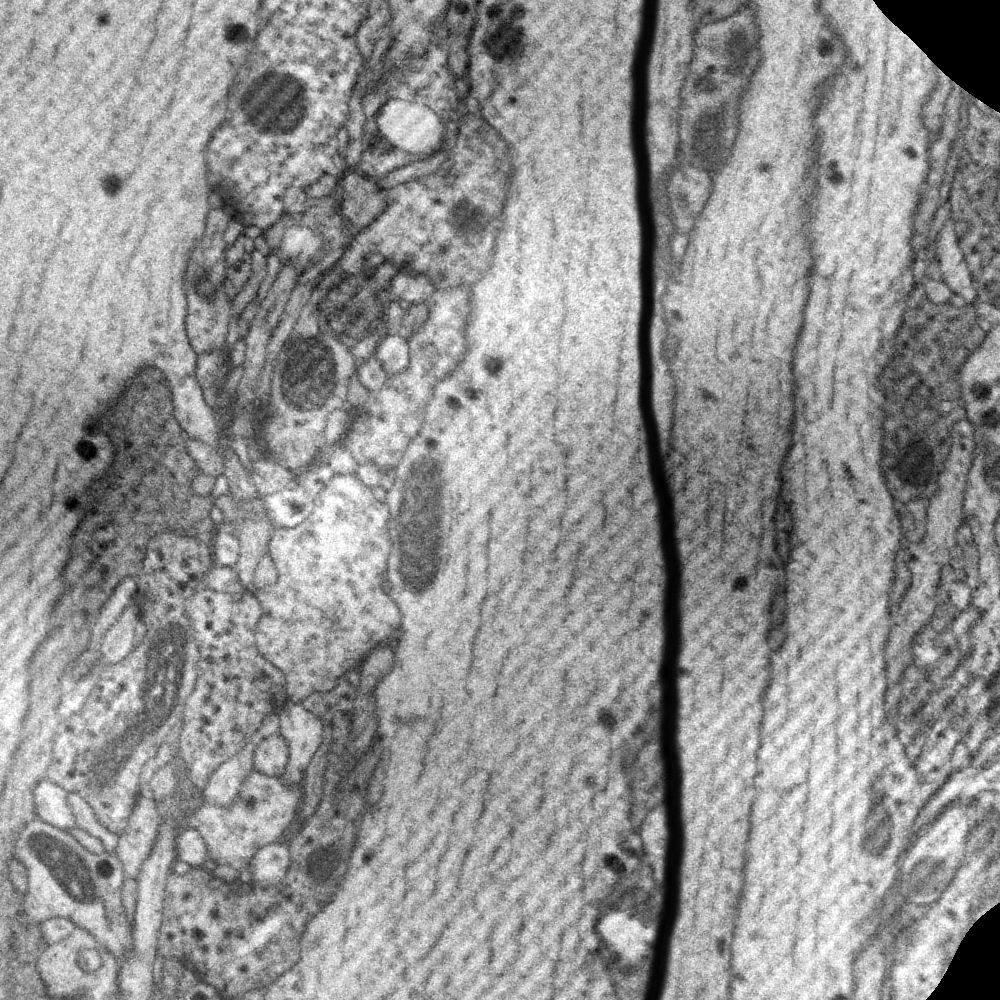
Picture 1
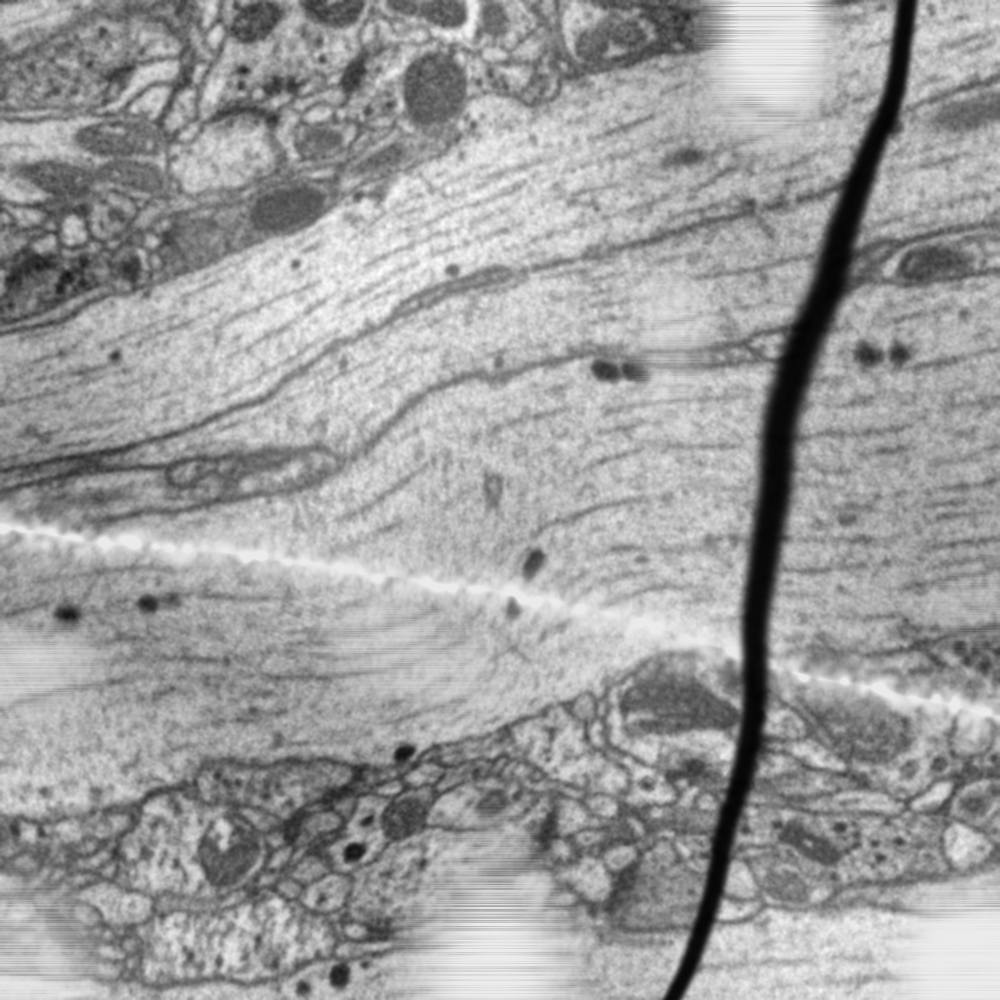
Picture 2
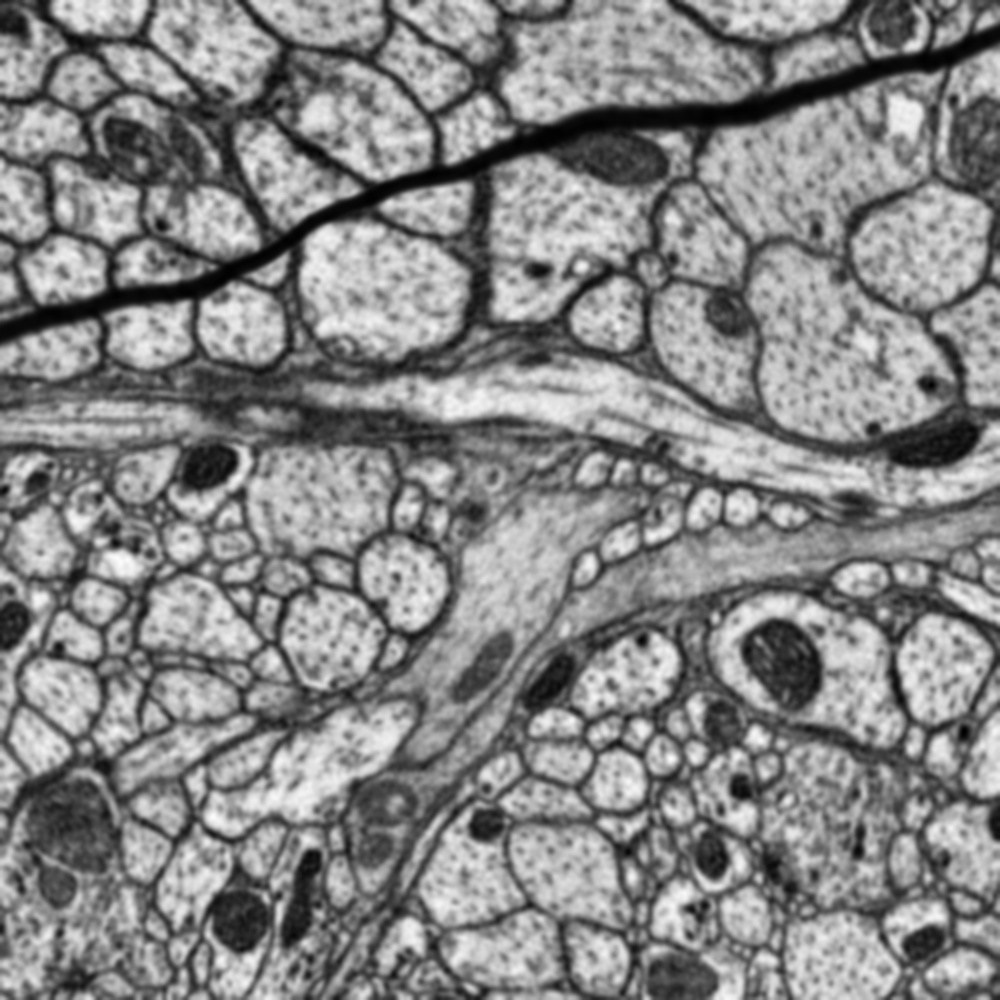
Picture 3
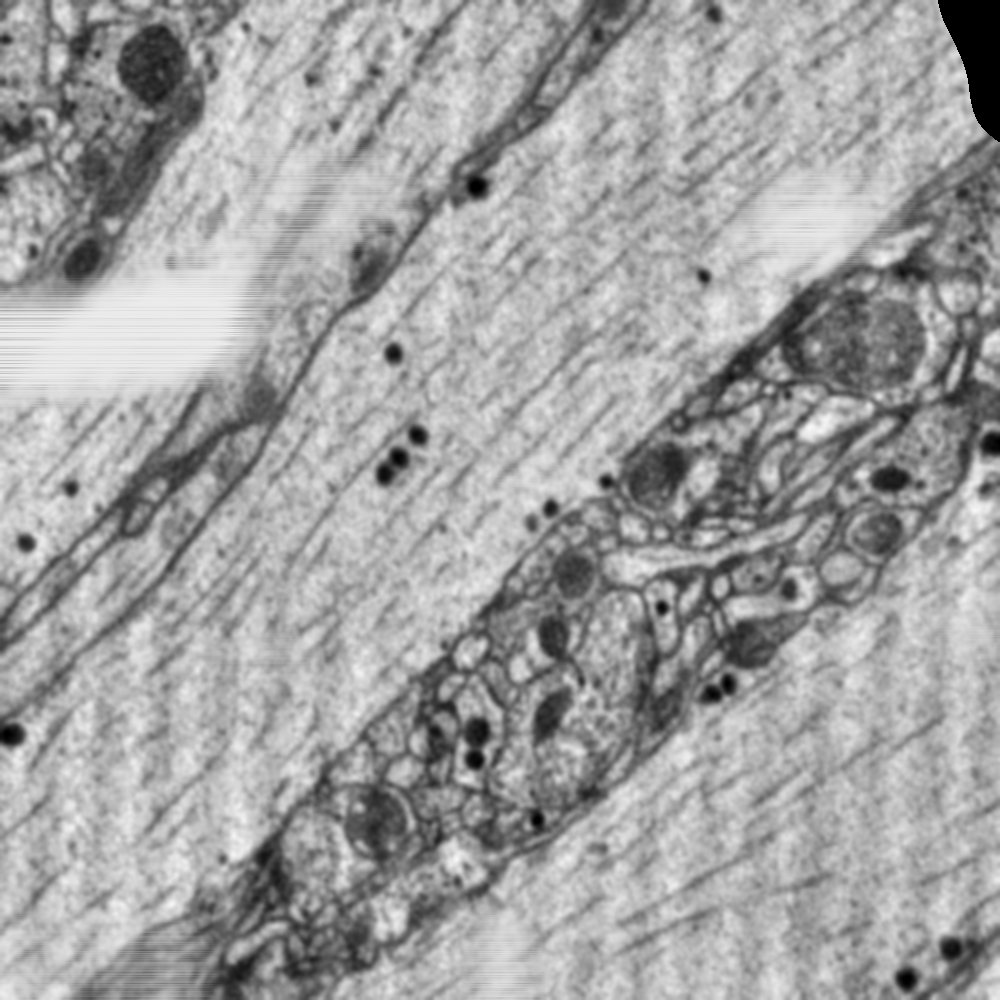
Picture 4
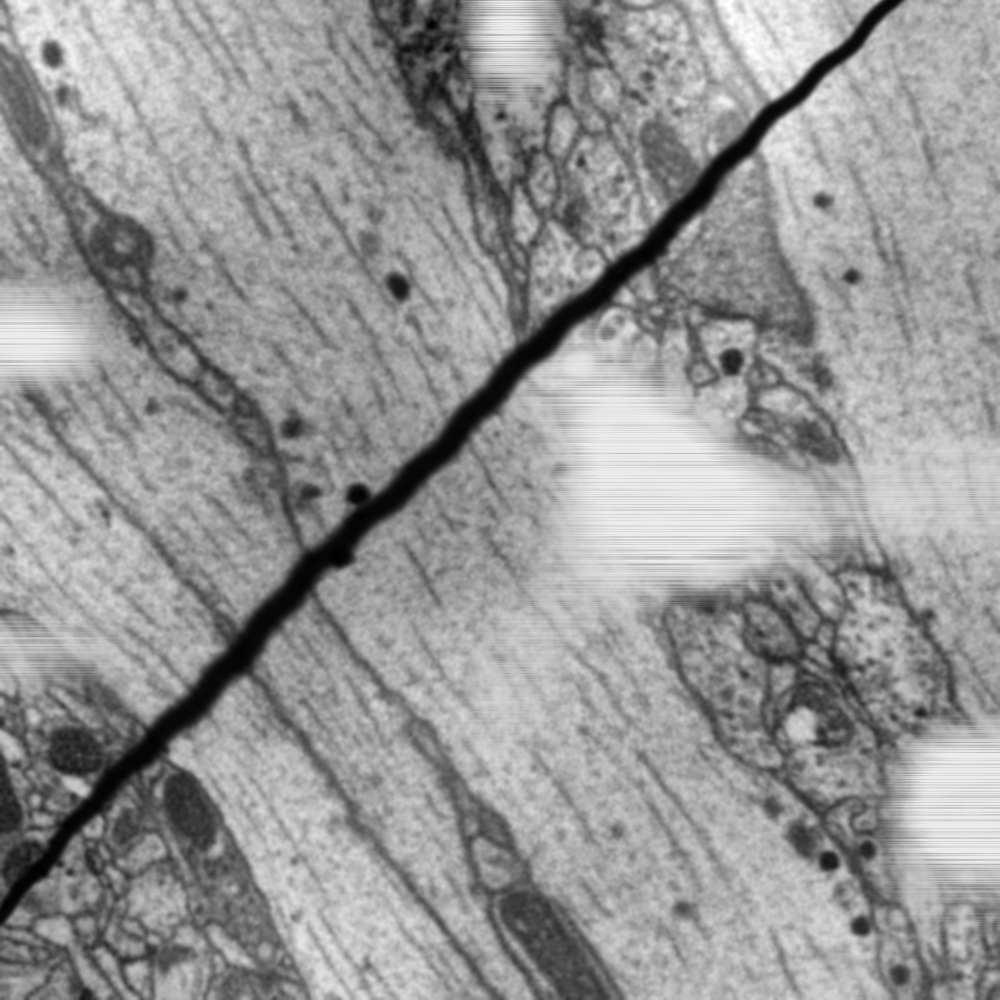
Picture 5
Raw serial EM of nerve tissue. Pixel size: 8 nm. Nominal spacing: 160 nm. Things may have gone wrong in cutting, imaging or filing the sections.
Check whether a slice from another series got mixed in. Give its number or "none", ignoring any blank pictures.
3

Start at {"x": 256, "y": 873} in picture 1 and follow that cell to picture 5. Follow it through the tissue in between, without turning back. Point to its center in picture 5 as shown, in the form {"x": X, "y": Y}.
{"x": 459, "y": 84}

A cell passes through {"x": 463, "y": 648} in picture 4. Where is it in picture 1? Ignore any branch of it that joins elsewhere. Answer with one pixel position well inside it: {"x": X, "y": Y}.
{"x": 392, "y": 352}

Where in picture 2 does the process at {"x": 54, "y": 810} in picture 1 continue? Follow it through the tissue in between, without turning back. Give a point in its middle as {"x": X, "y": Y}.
{"x": 966, "y": 849}

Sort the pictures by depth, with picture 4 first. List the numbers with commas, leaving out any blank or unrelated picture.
4, 2, 5, 1

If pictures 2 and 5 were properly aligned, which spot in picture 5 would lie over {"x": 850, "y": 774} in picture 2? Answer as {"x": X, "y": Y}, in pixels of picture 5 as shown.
{"x": 577, "y": 116}

